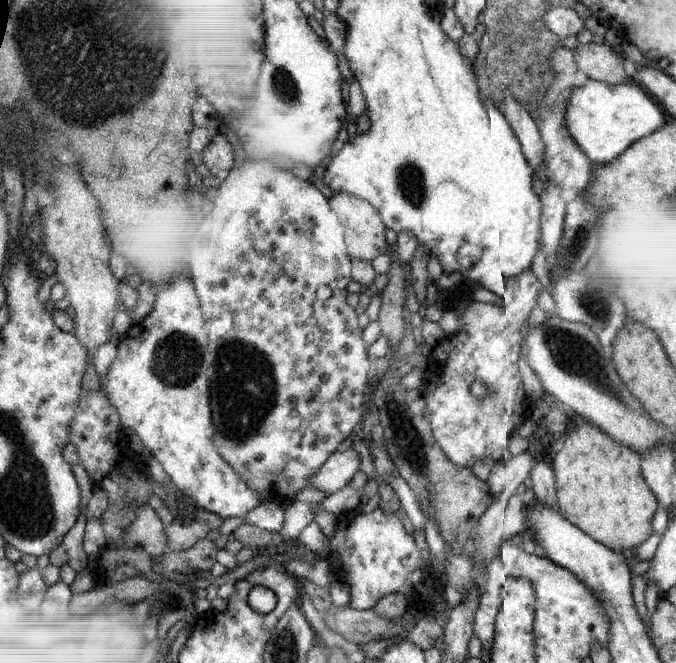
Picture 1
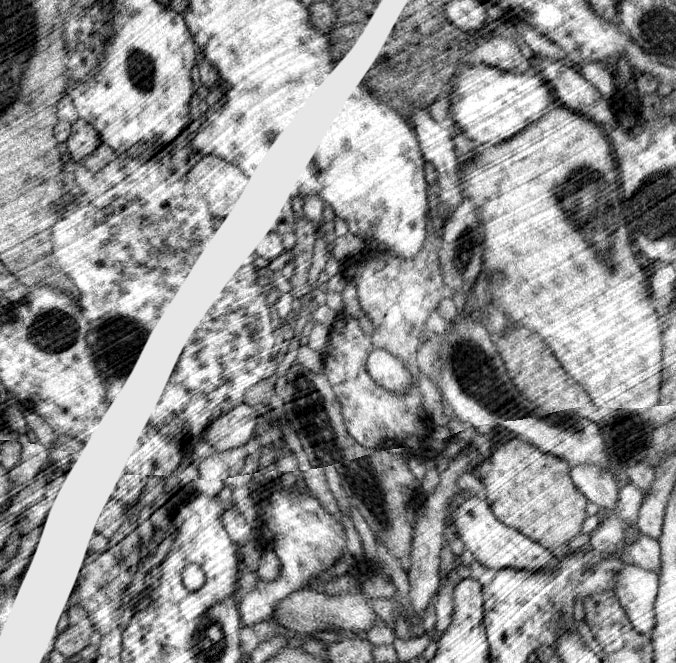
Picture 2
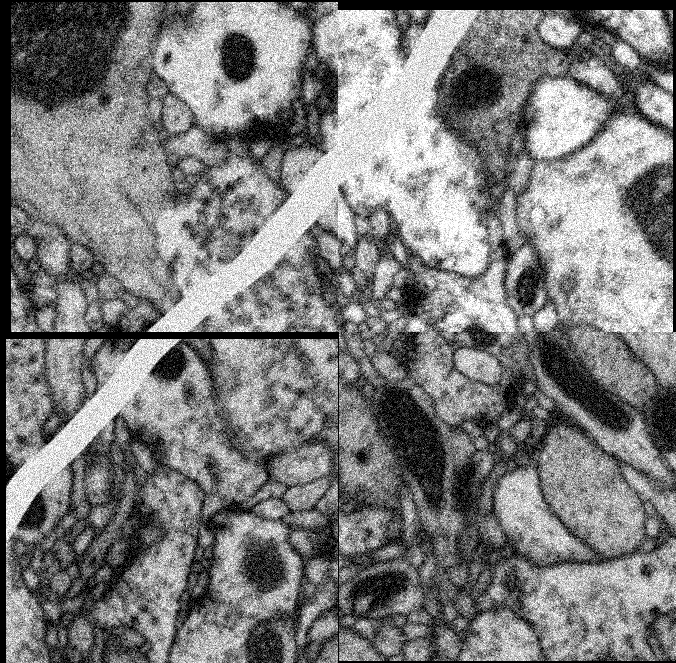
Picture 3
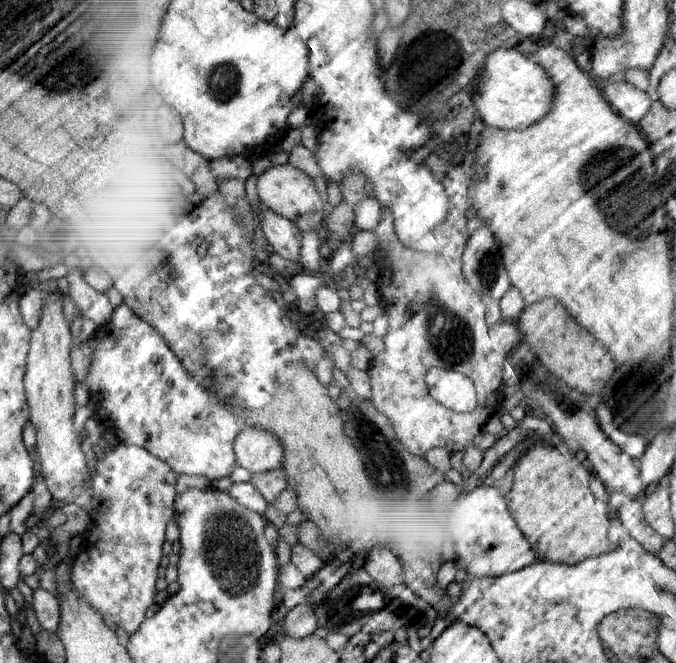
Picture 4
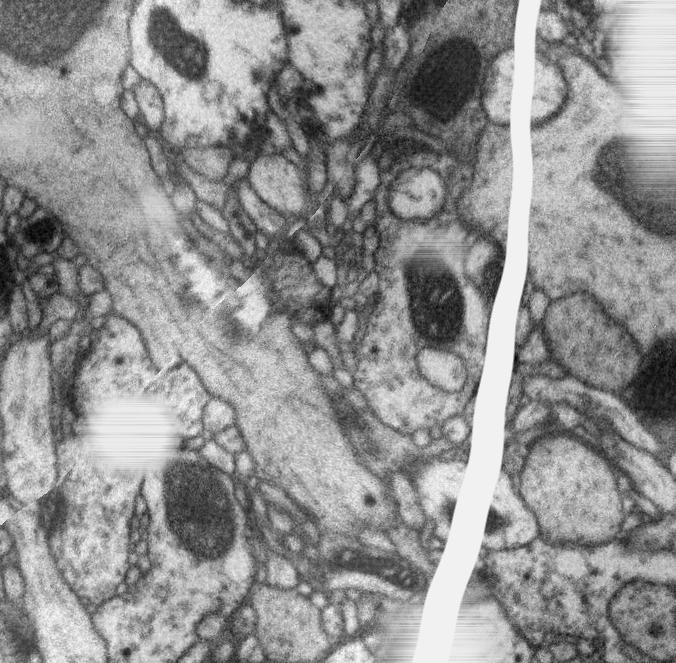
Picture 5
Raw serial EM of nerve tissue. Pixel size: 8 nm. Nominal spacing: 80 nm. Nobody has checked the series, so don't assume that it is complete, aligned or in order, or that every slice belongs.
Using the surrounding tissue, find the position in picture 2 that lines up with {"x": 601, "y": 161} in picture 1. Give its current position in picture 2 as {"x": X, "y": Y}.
{"x": 498, "y": 149}

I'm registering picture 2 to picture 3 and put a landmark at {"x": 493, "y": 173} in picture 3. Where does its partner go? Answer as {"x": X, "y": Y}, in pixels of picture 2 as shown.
{"x": 414, "y": 144}

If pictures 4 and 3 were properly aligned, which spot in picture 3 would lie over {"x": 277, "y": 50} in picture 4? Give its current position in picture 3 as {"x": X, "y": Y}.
{"x": 287, "y": 24}

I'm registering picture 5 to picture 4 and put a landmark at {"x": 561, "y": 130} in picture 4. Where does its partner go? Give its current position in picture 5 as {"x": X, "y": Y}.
{"x": 586, "y": 129}

